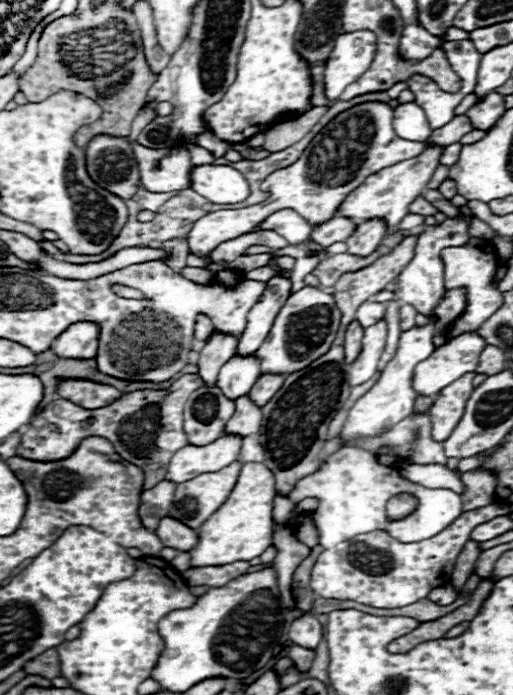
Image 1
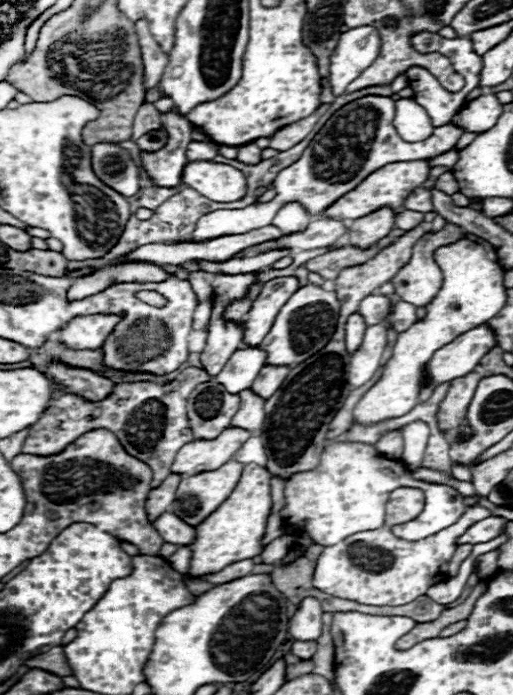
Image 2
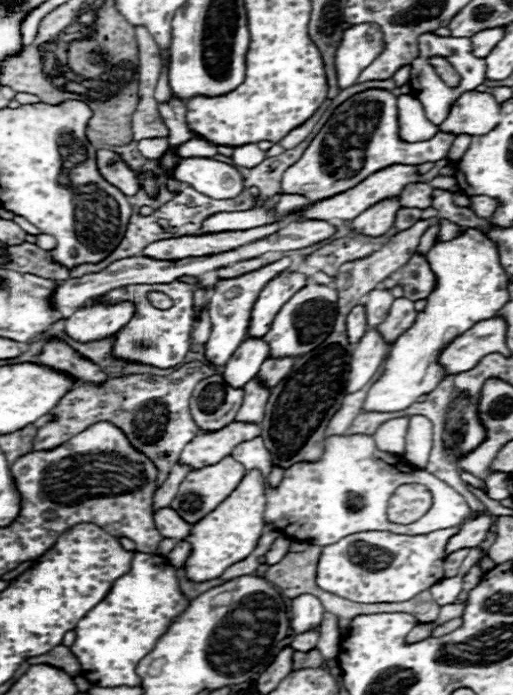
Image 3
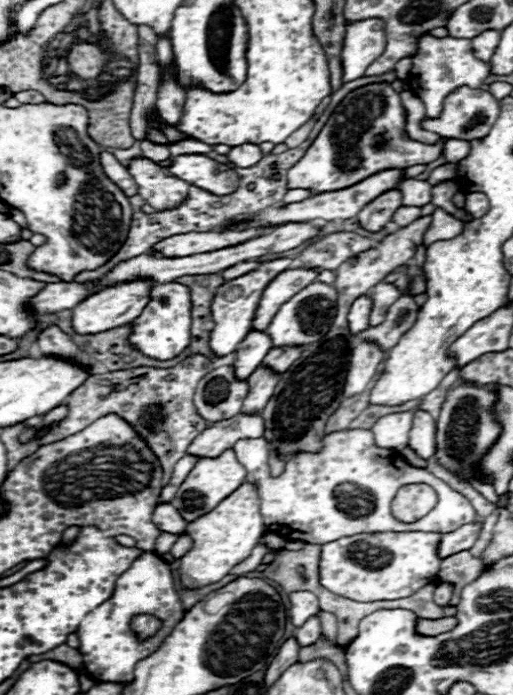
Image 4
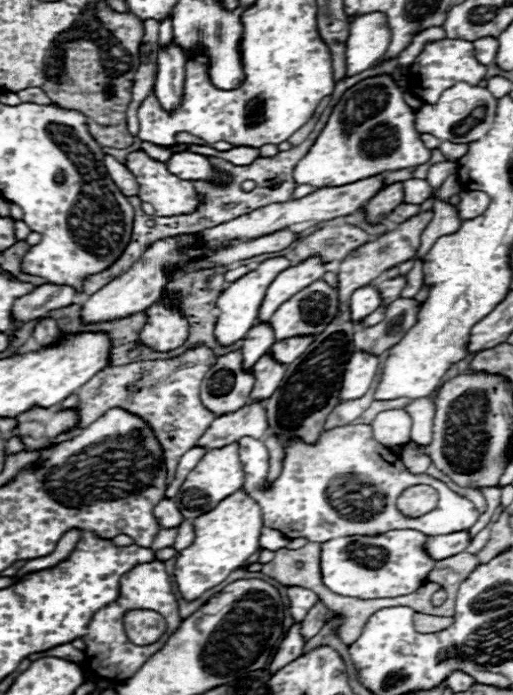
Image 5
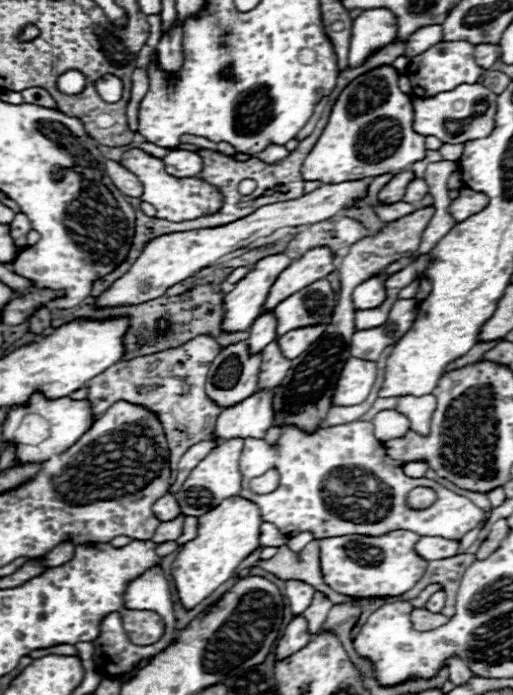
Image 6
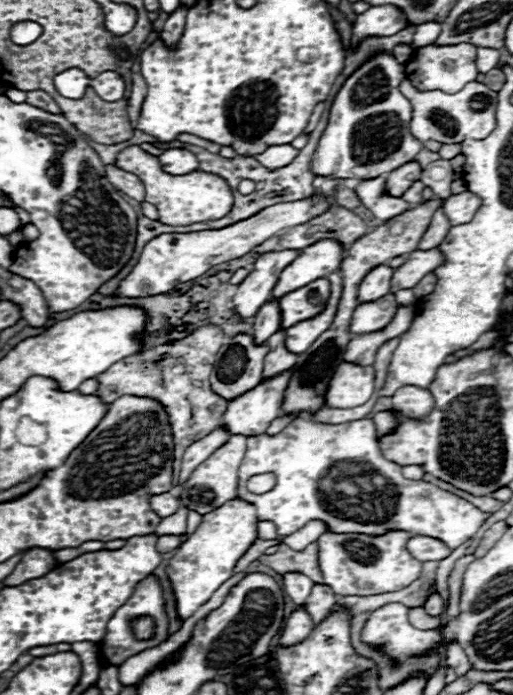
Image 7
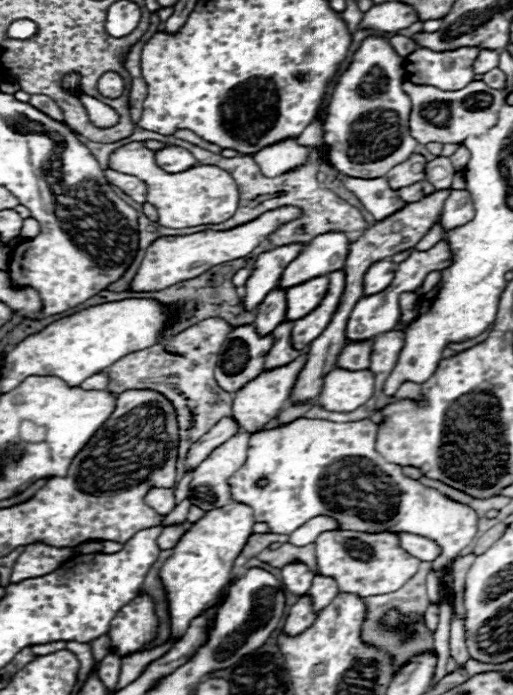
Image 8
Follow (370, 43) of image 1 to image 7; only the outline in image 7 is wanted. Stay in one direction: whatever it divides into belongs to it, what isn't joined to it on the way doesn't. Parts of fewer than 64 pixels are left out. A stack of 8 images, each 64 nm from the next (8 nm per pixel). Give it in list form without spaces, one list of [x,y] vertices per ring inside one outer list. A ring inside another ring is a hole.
[[[378,6],[362,12],[354,24],[352,40],[358,42],[364,36],[392,36],[406,28],[406,14],[394,6]]]

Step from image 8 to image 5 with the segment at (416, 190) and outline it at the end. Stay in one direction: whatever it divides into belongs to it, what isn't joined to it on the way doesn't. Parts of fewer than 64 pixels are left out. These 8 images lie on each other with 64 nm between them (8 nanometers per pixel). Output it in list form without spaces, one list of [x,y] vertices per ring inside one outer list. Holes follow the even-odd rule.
[[[410,178],[404,182],[404,202],[406,204],[422,204],[432,196],[432,188],[426,180]]]

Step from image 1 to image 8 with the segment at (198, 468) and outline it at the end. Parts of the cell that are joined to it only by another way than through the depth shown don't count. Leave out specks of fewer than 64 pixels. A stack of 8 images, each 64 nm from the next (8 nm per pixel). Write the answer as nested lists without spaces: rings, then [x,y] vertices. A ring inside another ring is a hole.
[[[302,352],[298,356],[298,360],[292,360],[290,364],[282,366],[282,368],[272,368],[272,370],[264,370],[260,376],[256,376],[250,384],[246,384],[246,388],[240,388],[234,394],[234,406],[232,406],[232,418],[240,424],[240,430],[244,432],[258,432],[264,424],[268,424],[278,412],[282,412],[288,406],[288,398],[290,392],[294,388],[294,380],[298,378],[298,372],[304,368],[306,364],[306,352]]]

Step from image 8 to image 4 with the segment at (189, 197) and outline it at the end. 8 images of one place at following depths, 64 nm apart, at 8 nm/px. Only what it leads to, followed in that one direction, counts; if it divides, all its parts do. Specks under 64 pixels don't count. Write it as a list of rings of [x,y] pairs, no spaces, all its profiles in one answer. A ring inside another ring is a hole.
[[[134,158],[128,170],[138,184],[138,194],[158,212],[176,208],[188,198],[190,184],[166,174],[166,170],[152,160]]]

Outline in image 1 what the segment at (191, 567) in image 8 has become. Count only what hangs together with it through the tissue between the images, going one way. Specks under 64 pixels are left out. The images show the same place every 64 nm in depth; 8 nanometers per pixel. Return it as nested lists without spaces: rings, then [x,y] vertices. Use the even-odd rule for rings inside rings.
[[[248,462],[242,466],[242,476],[238,476],[238,484],[234,492],[230,492],[230,500],[198,528],[198,544],[190,550],[192,568],[202,566],[224,566],[238,560],[252,560],[260,556],[272,544],[272,508],[274,508],[274,474],[258,462]]]

